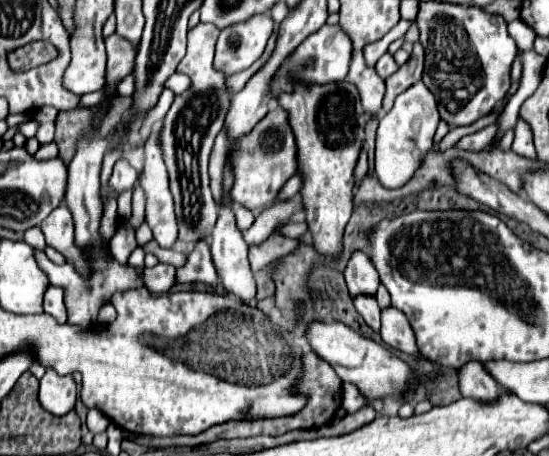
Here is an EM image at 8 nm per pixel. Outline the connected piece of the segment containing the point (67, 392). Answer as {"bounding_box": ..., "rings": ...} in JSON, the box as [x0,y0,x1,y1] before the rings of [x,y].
{"bounding_box":[39,371,77,417],"rings":[[[55,371],[45,373],[39,389],[39,403],[45,411],[49,411],[55,417],[63,417],[75,407],[75,399],[77,399],[77,389],[75,381],[69,375],[61,377],[55,375]]]}

